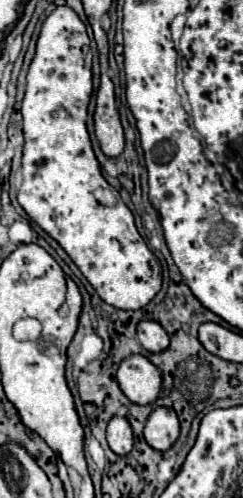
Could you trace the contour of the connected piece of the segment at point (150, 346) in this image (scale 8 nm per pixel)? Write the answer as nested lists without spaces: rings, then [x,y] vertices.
[[[142,320],[138,324],[138,342],[148,352],[164,352],[168,348],[168,334],[156,320]]]

